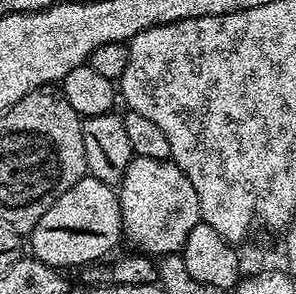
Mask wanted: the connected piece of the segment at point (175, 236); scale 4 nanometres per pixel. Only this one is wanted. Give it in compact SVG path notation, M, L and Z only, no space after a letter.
M133 157L118 183L118 197L123 237L149 256L181 253L186 236L201 222L198 192L171 160Z

